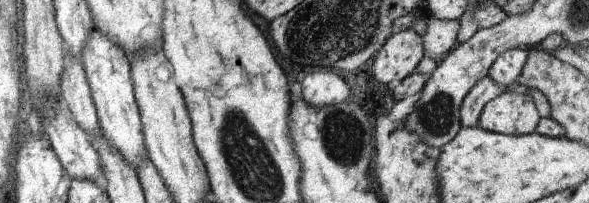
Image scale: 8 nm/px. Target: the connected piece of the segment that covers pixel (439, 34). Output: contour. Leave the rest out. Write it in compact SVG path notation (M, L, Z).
M432 16L426 19L426 33L422 36L425 52L430 58L438 59L450 53L457 42L459 20L442 20Z

